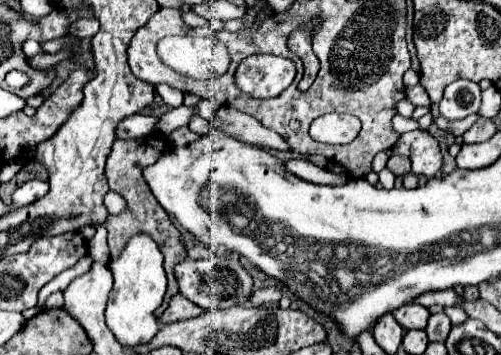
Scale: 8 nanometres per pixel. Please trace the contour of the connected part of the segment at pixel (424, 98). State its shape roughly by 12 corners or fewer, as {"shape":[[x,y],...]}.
{"shape":[[421,85],[405,91],[413,105],[431,107],[429,95]]}

